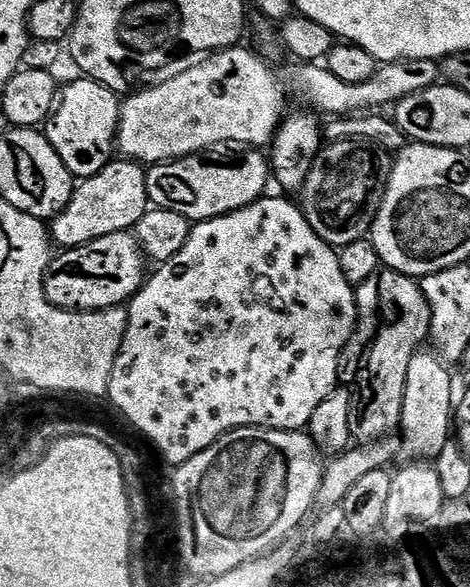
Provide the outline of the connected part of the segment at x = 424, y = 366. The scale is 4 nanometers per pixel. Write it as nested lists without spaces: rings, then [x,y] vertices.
[[[418,349],[413,355],[403,392],[399,437],[404,457],[409,460],[436,460],[451,441],[451,431],[454,429],[453,378],[445,371],[447,366],[440,353],[425,349]]]

